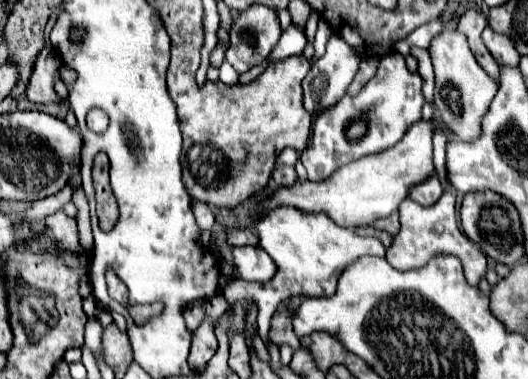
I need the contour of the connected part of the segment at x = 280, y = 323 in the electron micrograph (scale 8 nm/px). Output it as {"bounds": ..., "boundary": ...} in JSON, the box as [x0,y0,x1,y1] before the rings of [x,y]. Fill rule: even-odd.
{"bounds":[269,310,299,350],"boundary":[[[281,310],[277,312],[273,318],[271,318],[271,332],[269,332],[269,338],[281,346],[281,344],[289,344],[293,350],[299,350],[299,338],[295,336],[295,330],[293,330],[293,316],[295,312],[293,310]]]}

